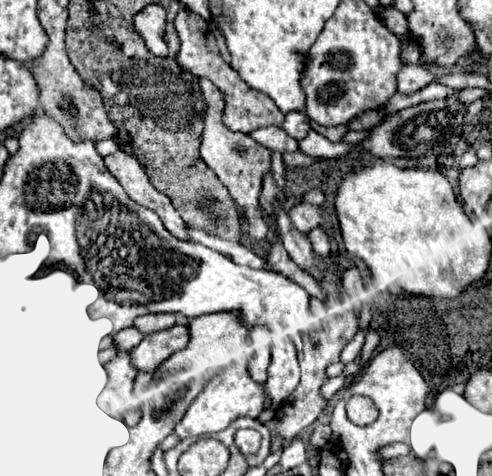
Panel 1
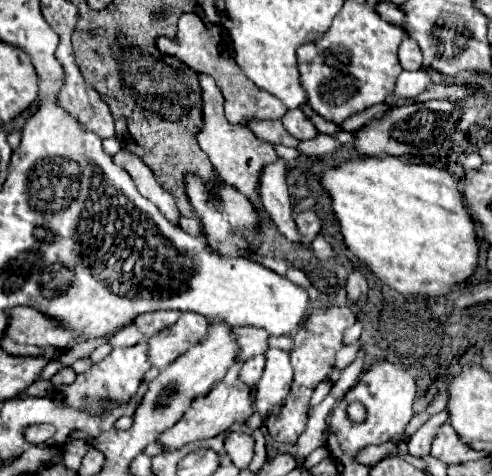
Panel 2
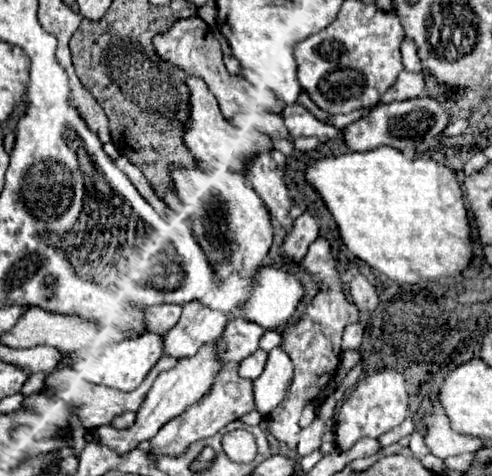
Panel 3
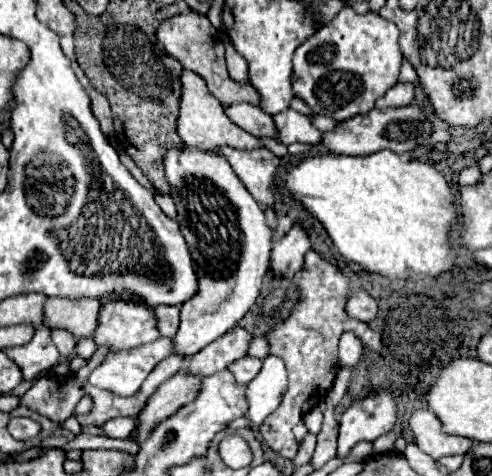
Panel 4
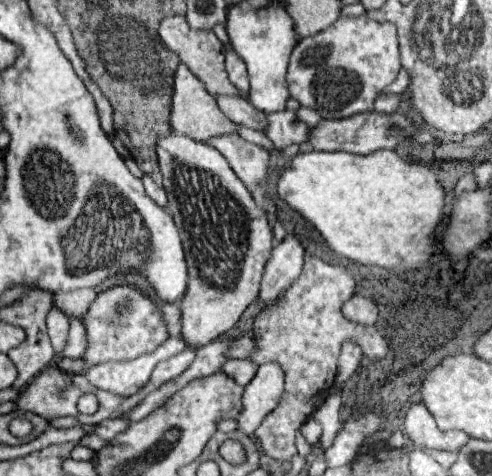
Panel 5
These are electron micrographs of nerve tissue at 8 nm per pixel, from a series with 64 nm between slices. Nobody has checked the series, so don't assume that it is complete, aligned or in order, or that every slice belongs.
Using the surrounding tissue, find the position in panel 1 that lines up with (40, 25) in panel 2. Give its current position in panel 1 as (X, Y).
(35, 28)

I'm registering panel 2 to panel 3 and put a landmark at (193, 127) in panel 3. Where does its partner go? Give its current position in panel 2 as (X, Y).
(196, 123)

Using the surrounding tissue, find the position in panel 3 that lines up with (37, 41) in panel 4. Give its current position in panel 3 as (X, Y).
(34, 45)

